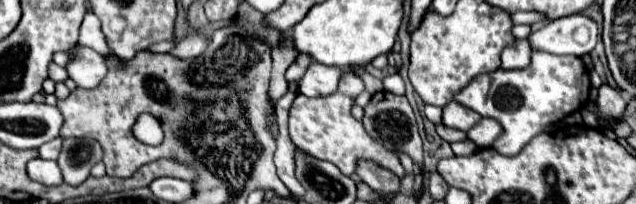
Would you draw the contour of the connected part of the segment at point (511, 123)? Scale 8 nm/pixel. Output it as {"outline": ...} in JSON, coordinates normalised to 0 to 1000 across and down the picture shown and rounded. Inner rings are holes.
{"outline":[[[838,255],[835,314],[822,343],[778,343],[778,353],[766,353],[756,373],[747,373],[734,431],[728,431],[715,490],[725,500],[728,520],[753,549],[756,569],[772,569],[778,588],[785,588],[794,627],[794,657],[785,667],[775,706],[775,725],[794,765],[813,755],[838,667],[851,657],[860,618],[885,588],[888,569],[914,539],[923,520],[926,500],[926,441],[929,441],[929,402],[926,402],[926,353],[917,314],[914,284],[892,284],[892,275],[873,275],[873,265],[860,265],[860,255]],[[829,500],[838,500],[838,549],[829,529]]]}

